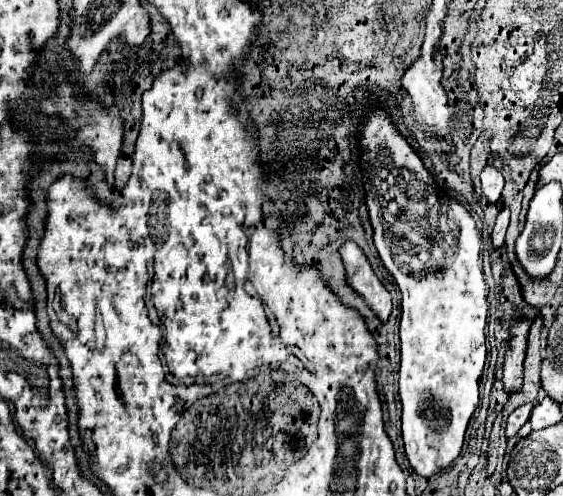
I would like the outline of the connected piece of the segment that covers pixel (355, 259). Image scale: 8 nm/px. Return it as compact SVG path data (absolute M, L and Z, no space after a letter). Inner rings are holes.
M345 241L339 253L347 269L347 281L353 285L357 293L363 295L363 299L377 313L377 317L381 321L387 321L391 313L391 293L375 275L363 249L359 249L355 241Z

